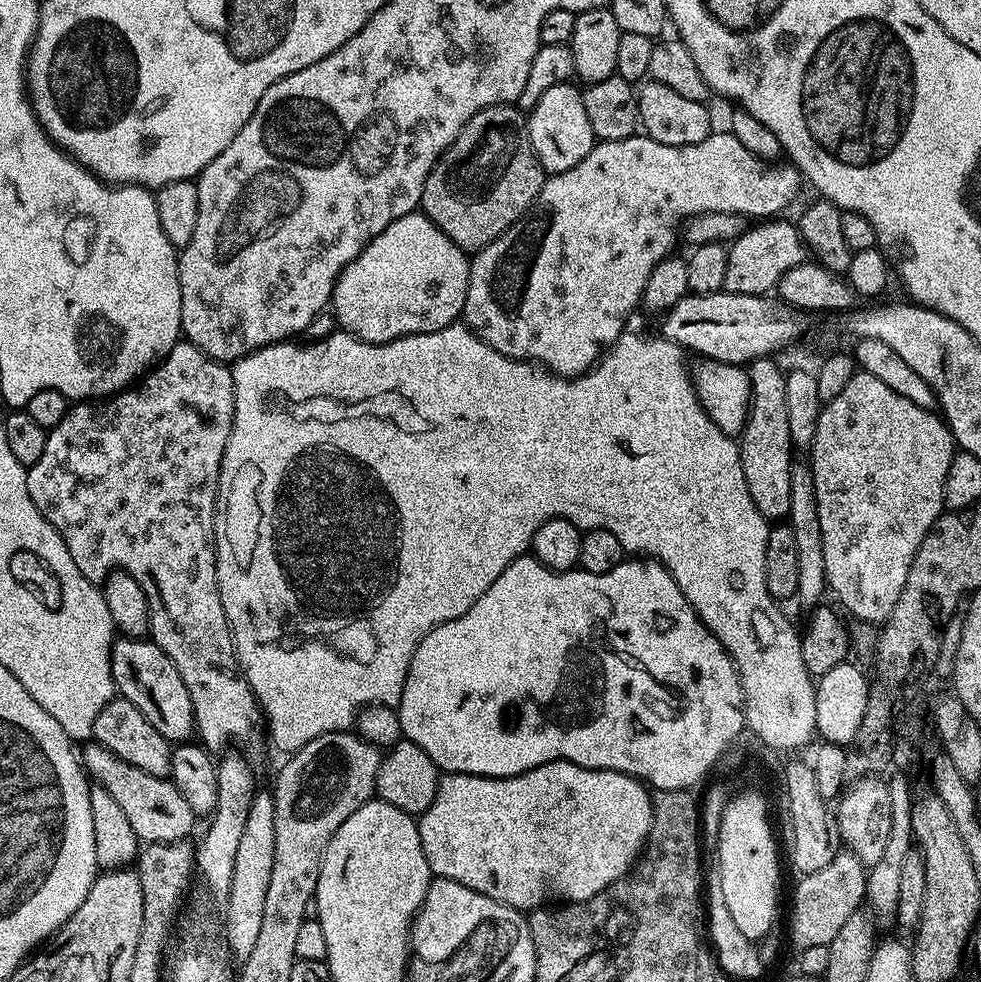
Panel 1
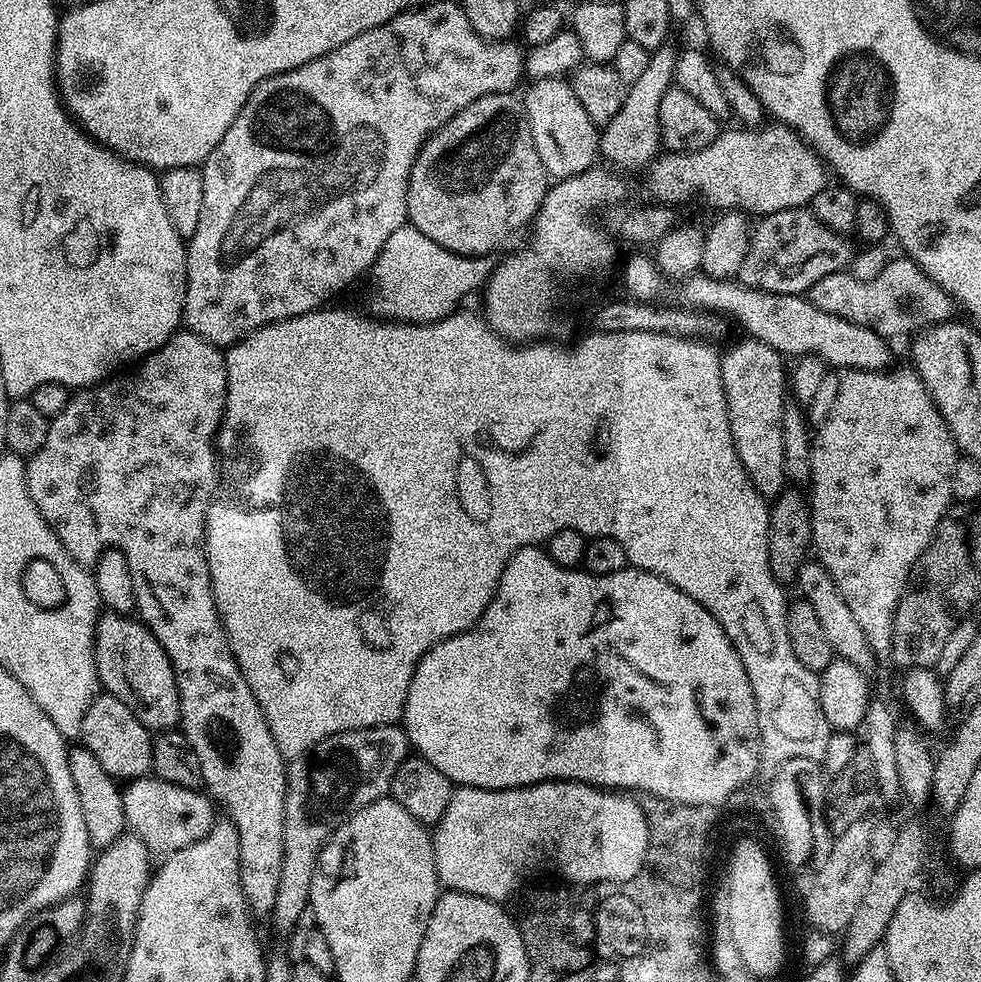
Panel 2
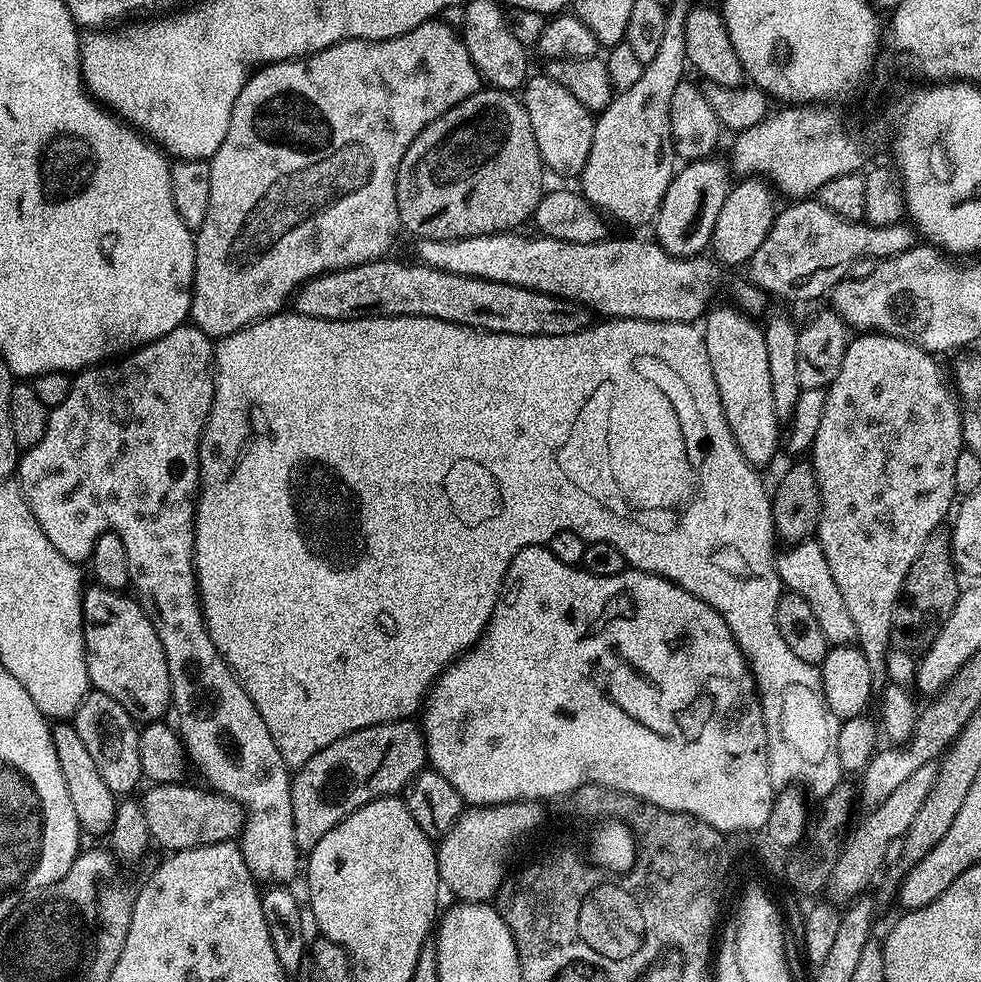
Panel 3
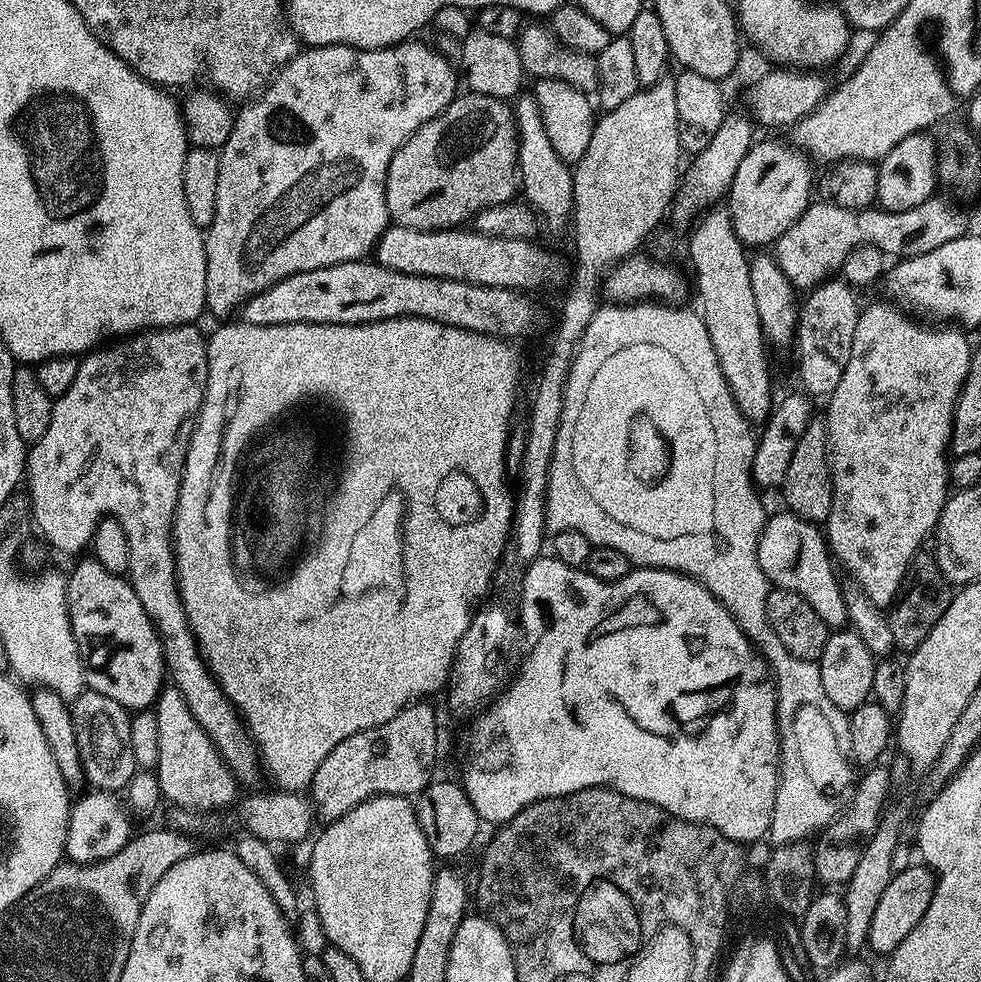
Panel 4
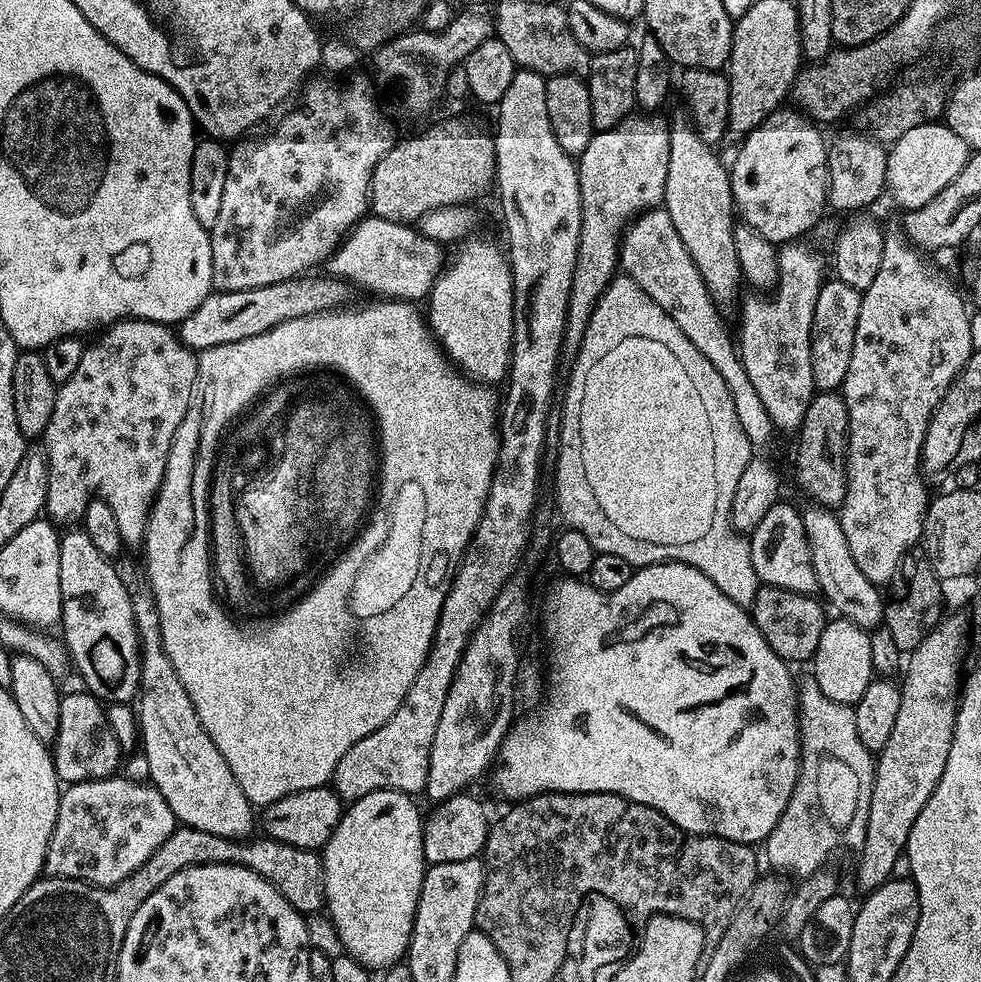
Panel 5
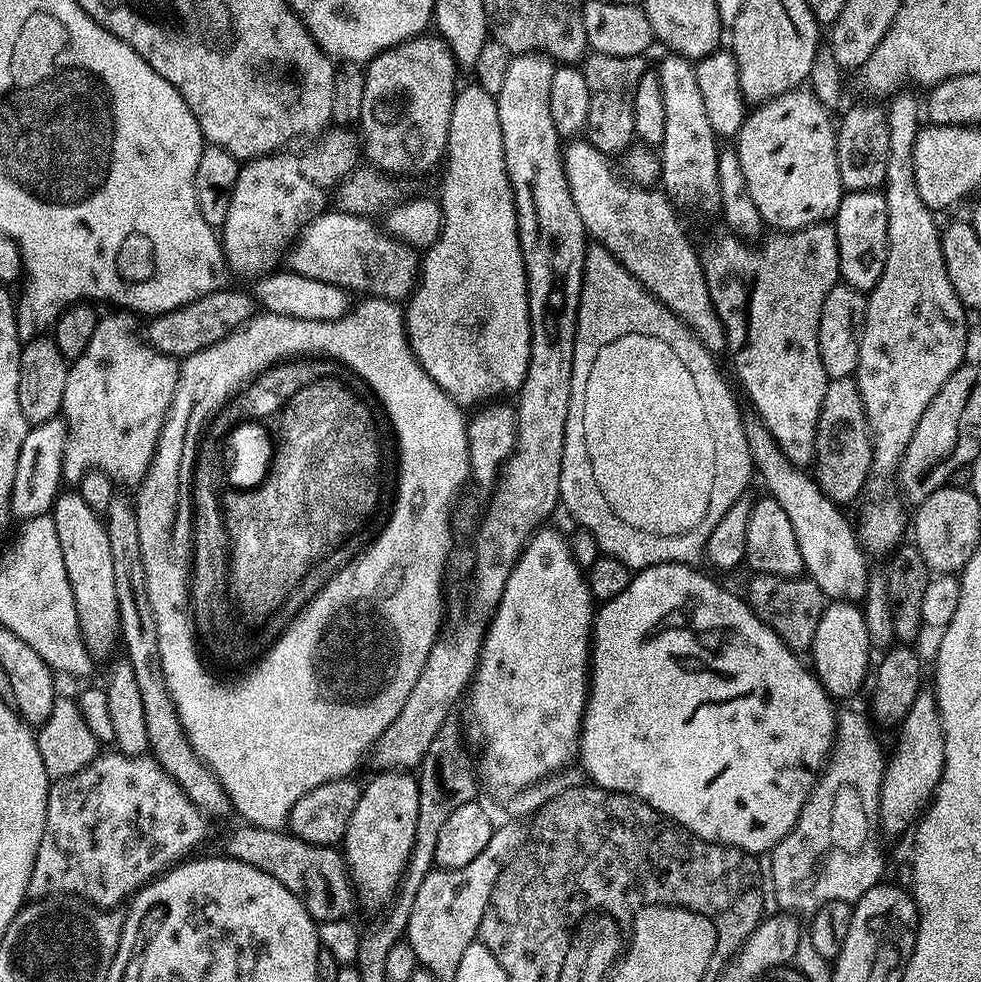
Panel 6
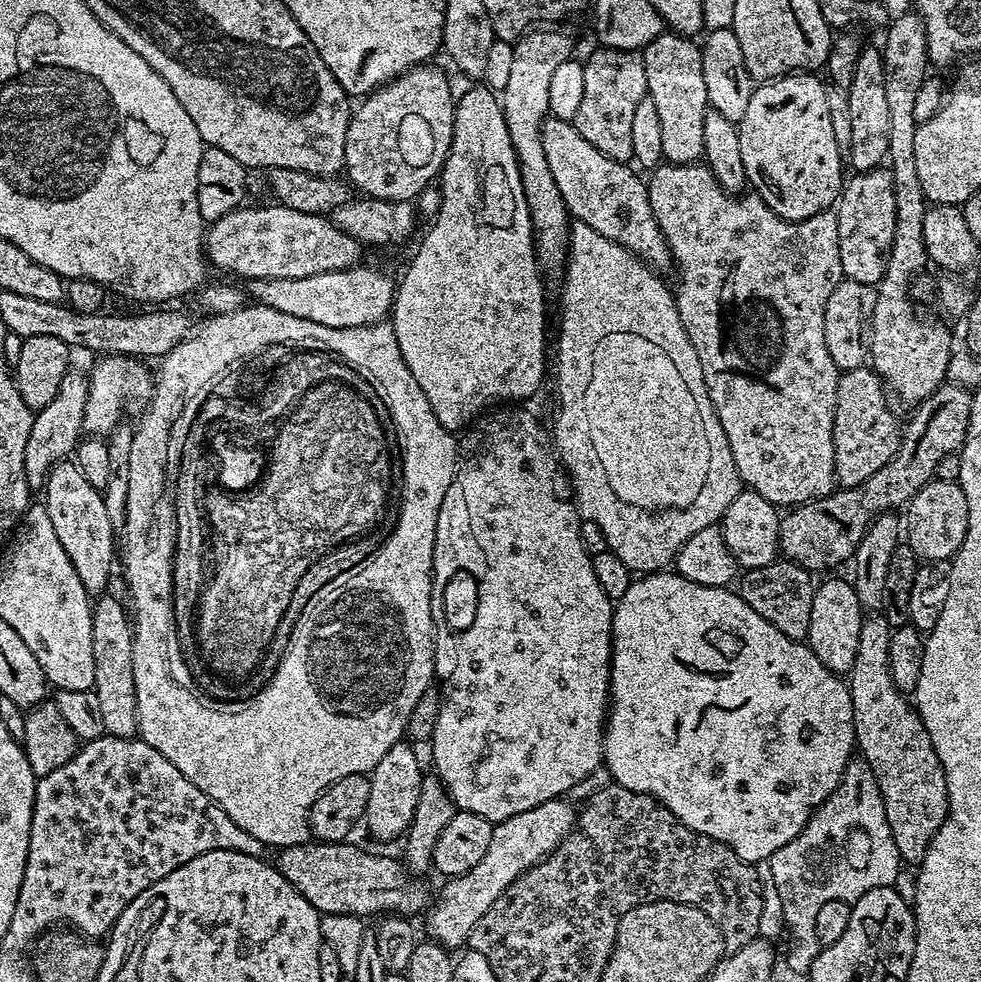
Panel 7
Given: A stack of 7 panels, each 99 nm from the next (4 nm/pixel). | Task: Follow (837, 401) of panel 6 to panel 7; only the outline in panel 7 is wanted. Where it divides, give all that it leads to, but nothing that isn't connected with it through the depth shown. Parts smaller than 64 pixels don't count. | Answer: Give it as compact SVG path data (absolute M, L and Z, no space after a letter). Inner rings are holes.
M871 367L841 372L834 410L834 466L836 483L840 488L859 489L870 477L878 474L890 458L894 458L900 445L902 424L896 421L888 405L888 396L889 389Z

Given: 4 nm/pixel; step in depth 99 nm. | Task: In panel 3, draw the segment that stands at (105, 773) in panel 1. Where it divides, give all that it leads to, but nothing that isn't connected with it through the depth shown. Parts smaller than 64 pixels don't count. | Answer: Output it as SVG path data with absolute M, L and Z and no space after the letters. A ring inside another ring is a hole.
M181 782L154 784L147 789L149 792L142 796L142 803L153 845L161 844L169 853L174 853L200 848L203 844L235 841L239 837L246 819L243 806L221 792L204 788L191 788L188 782Z

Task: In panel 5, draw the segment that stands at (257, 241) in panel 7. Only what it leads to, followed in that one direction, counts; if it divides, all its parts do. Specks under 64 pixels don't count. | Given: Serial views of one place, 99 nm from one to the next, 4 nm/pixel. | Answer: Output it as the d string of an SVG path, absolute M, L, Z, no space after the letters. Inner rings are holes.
M367 215L359 220L335 252L326 261L326 272L339 280L351 282L357 289L365 288L368 292L377 292L377 297L391 298L405 302L420 302L431 292L434 282L446 267L445 245L432 241L410 224L390 222L381 216Z

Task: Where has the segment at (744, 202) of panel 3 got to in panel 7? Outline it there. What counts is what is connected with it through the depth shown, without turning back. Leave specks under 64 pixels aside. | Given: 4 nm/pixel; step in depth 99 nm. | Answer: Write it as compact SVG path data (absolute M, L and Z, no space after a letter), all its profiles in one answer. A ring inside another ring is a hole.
M801 70L779 76L776 80L757 83L752 90L750 106L746 106L746 114L742 114L738 121L742 162L746 165L748 184L755 195L764 199L776 214L787 220L805 220L819 212L829 211L839 201L840 189L846 179L842 149L838 142L834 142L834 125L830 123L830 106L826 103L828 89L825 81L820 81L816 76L819 75Z

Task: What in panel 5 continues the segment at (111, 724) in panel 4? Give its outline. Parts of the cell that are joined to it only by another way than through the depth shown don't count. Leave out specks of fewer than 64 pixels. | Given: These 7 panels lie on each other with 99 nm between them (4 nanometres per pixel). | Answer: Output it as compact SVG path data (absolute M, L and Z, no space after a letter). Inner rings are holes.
M65 691L61 695L58 730L54 747L51 749L56 778L65 785L117 775L122 764L122 749L114 730L110 730L108 725L105 705L91 692L79 691Z

